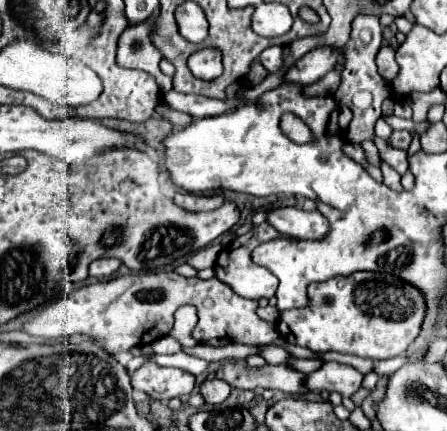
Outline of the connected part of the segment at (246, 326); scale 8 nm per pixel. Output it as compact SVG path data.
M178 272L160 274L124 274L108 282L94 282L72 290L68 296L54 300L46 306L38 306L32 314L26 314L24 332L38 338L64 338L72 334L84 334L102 346L110 356L130 352L136 346L150 344L156 338L170 334L174 324L174 312L178 306L192 304L198 310L198 324L192 330L196 342L232 338L244 344L270 344L278 338L276 324L264 322L256 316L256 300L246 300L234 294L216 276L210 280L186 278Z

